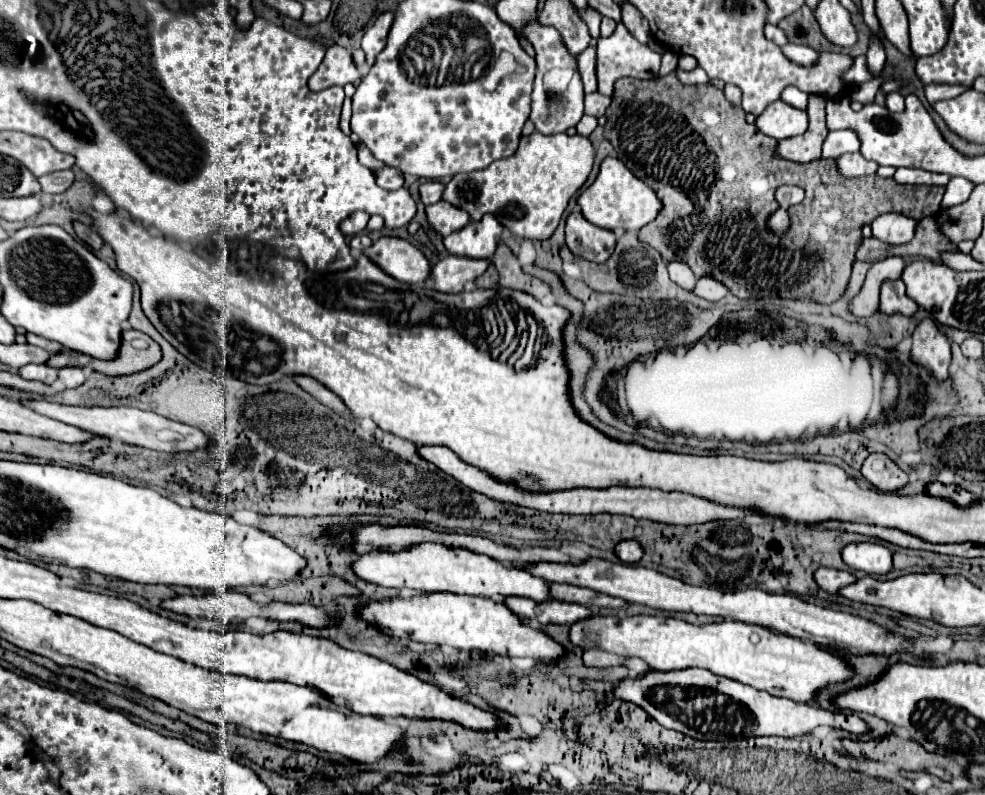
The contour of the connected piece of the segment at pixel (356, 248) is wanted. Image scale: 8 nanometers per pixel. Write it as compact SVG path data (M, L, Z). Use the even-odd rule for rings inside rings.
M358 234L358 236L354 236L354 238L350 240L350 248L352 248L354 258L358 258L370 244L372 244L372 240L370 240L366 234Z

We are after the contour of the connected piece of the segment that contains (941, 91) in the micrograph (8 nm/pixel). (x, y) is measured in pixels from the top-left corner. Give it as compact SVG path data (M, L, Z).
M928 84L924 86L924 92L926 92L926 100L930 104L938 102L938 100L946 100L946 98L954 98L958 94L962 94L966 88L964 86L946 86L946 84Z

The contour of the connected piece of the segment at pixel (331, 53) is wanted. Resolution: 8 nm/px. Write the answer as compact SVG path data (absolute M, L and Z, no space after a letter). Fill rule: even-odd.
M330 46L322 64L312 74L310 88L312 92L320 92L330 86L346 86L348 82L356 82L360 78L358 68L352 62L352 56L342 46Z

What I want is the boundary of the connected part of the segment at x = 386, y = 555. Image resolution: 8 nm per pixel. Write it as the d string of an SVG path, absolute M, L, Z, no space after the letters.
M412 544L406 550L390 552L390 550L374 550L358 556L352 562L352 570L358 578L388 586L388 588L416 588L424 592L454 592L454 594L470 594L484 598L498 596L524 596L536 602L548 600L548 582L532 576L524 568L500 564L488 556L464 550L464 548L448 548L444 544Z

